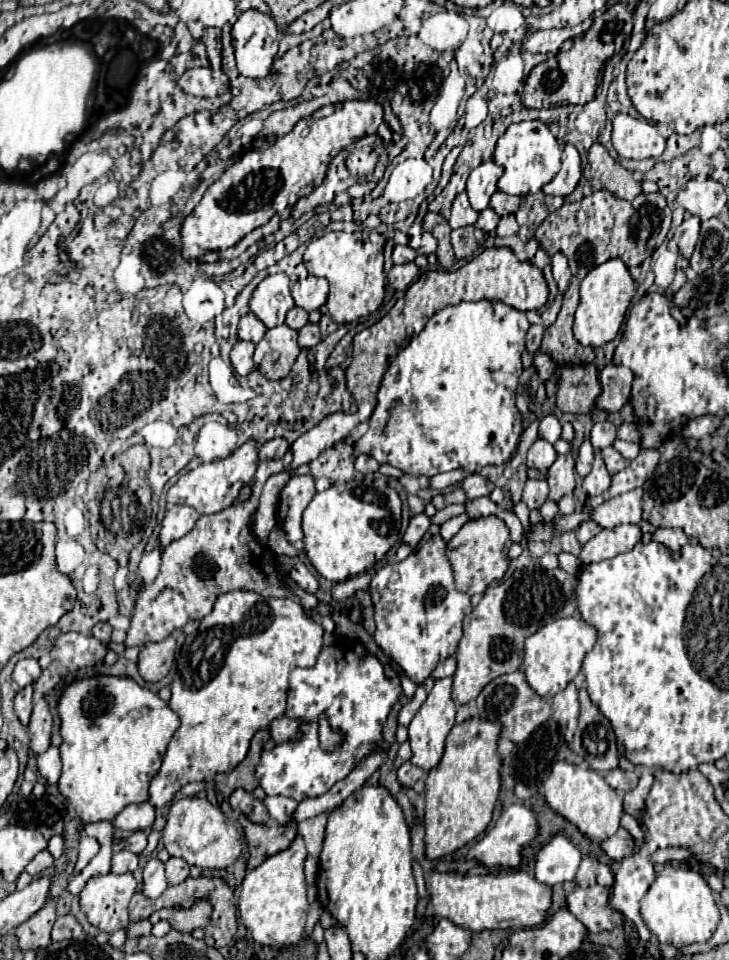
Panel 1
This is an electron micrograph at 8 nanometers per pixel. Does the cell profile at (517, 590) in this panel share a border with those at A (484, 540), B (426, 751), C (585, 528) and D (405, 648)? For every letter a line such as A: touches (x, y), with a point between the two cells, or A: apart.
A: touches (491, 583)
B: touches (451, 692)
C: apart
D: touches (462, 631)

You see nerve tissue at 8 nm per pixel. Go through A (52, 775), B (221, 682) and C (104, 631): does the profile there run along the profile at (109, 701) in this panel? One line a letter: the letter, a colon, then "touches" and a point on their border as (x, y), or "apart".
A: touches (61, 766)
B: touches (166, 747)
C: apart

